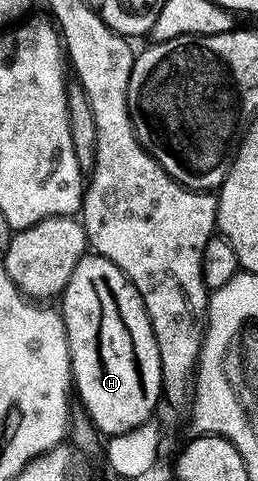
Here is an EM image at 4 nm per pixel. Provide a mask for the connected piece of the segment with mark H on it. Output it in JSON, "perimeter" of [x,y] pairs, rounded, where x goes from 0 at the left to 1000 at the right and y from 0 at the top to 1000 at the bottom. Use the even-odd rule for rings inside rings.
{"perimeter":[[[337,528],[295,545],[279,574],[264,578],[256,601],[233,611],[233,647],[256,680],[264,728],[271,730],[271,769],[295,823],[318,830],[329,863],[364,879],[368,892],[399,909],[477,906],[570,879],[597,846],[628,832],[628,763],[620,728],[589,694],[558,628],[496,586],[496,578],[419,536],[376,528]]]}

